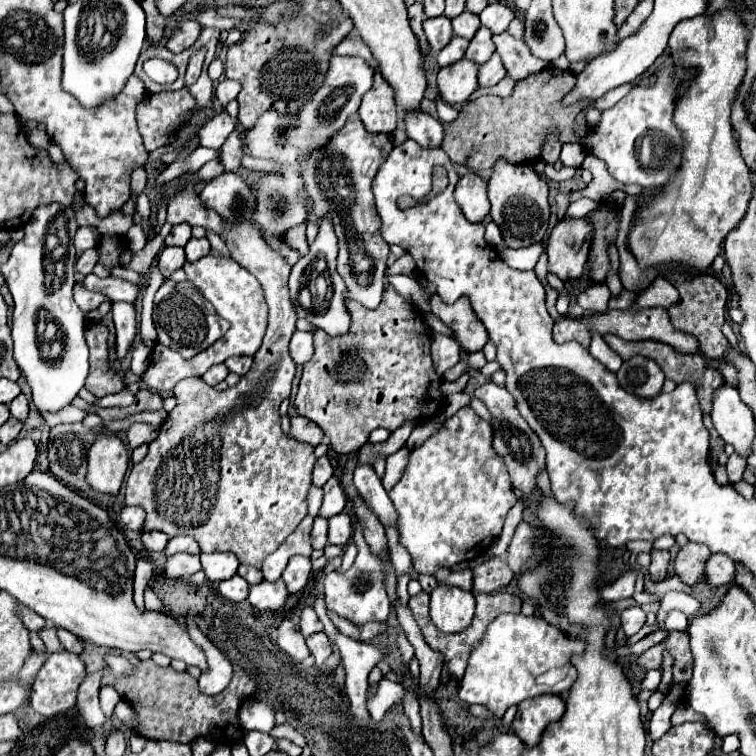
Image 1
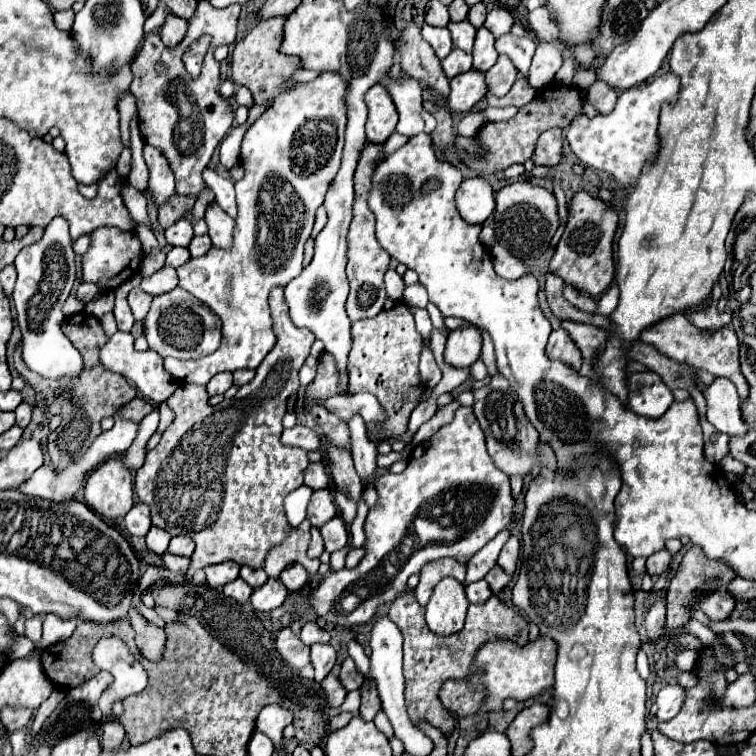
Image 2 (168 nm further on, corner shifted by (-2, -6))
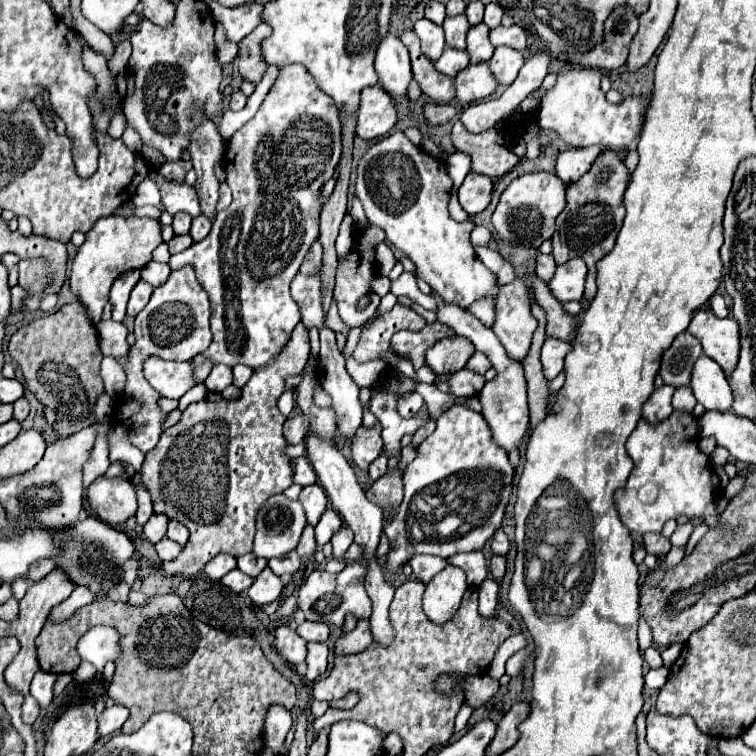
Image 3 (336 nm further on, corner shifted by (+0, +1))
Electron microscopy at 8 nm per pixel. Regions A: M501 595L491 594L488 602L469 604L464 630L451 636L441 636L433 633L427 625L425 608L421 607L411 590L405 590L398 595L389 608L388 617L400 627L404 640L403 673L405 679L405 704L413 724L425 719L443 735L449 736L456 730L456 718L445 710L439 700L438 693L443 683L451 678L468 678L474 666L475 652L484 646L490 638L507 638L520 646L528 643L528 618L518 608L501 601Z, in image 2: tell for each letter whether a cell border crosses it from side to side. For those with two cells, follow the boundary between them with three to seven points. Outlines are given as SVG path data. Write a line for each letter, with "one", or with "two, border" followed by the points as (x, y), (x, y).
A: one

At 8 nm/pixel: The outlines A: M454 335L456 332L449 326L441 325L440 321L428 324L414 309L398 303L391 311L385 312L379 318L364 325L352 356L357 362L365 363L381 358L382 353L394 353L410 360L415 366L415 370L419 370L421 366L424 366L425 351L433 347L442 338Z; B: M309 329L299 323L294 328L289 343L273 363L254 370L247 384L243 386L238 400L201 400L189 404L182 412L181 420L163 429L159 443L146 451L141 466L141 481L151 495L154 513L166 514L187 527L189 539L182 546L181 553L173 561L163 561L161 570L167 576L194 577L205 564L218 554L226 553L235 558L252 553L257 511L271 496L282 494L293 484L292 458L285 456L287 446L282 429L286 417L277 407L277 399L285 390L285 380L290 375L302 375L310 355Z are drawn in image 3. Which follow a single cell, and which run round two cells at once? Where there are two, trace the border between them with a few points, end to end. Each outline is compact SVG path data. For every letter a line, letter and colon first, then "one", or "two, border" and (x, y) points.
A: two, border (426, 324), (418, 330), (401, 329), (397, 331), (390, 340), (393, 352)
B: one

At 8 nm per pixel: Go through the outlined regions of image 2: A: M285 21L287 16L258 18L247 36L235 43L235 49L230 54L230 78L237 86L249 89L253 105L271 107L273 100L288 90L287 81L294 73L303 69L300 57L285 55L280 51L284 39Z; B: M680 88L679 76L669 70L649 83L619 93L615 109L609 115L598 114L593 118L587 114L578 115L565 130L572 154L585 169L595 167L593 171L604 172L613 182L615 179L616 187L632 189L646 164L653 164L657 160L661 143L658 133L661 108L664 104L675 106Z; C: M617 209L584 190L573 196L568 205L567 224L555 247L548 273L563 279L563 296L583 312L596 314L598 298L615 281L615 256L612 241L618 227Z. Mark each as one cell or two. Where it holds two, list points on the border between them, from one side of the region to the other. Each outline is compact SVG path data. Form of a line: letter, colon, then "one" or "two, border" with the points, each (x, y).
A: one
B: one
C: two, border (566, 285), (570, 284), (591, 297), (597, 298)

